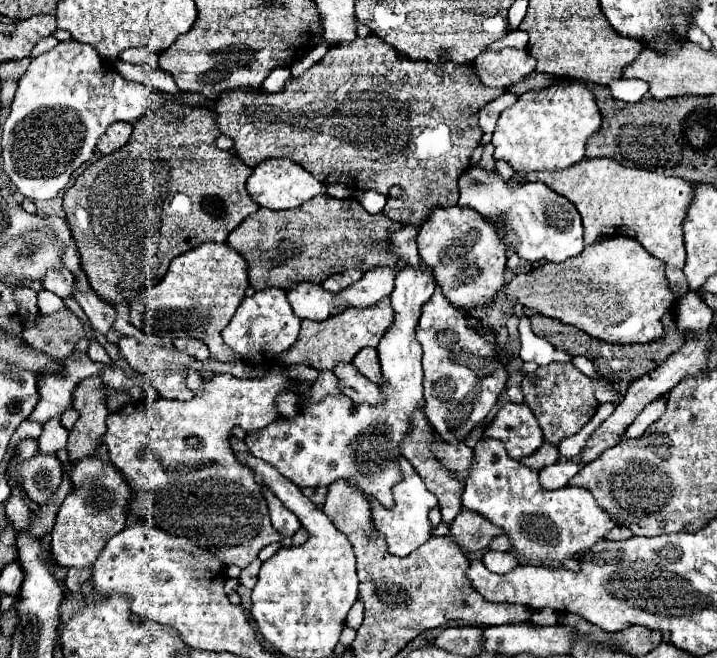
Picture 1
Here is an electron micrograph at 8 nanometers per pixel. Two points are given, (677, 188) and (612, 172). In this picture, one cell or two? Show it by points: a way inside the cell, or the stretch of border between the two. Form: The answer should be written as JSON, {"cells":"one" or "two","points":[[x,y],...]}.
{"cells":"one","points":[[643,183]]}

